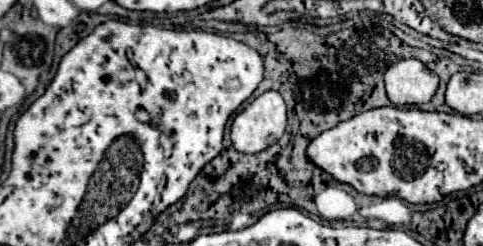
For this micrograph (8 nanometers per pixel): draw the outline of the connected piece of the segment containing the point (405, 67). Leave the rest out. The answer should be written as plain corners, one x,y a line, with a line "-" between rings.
401,59
385,73
387,97
393,105
421,105
431,101
439,85
439,77
419,59

